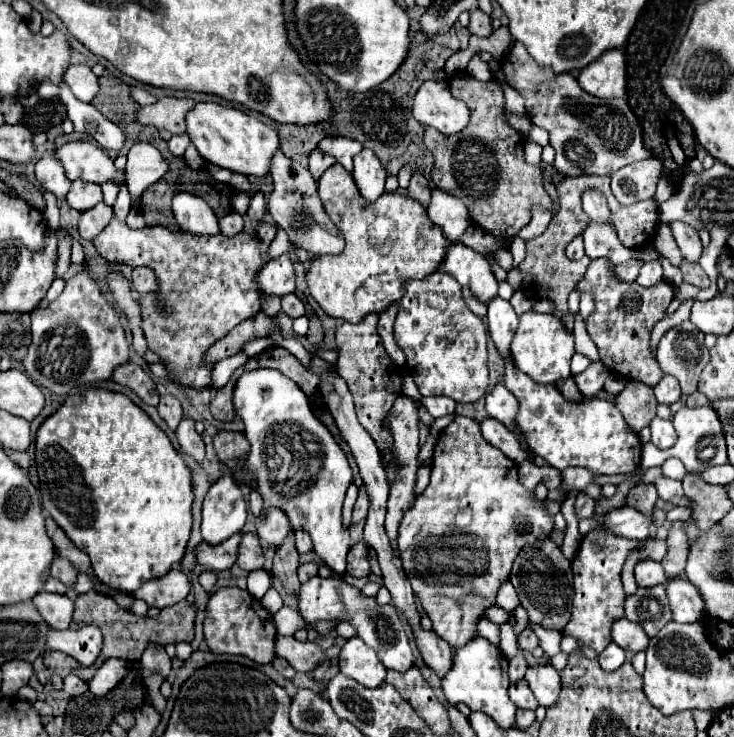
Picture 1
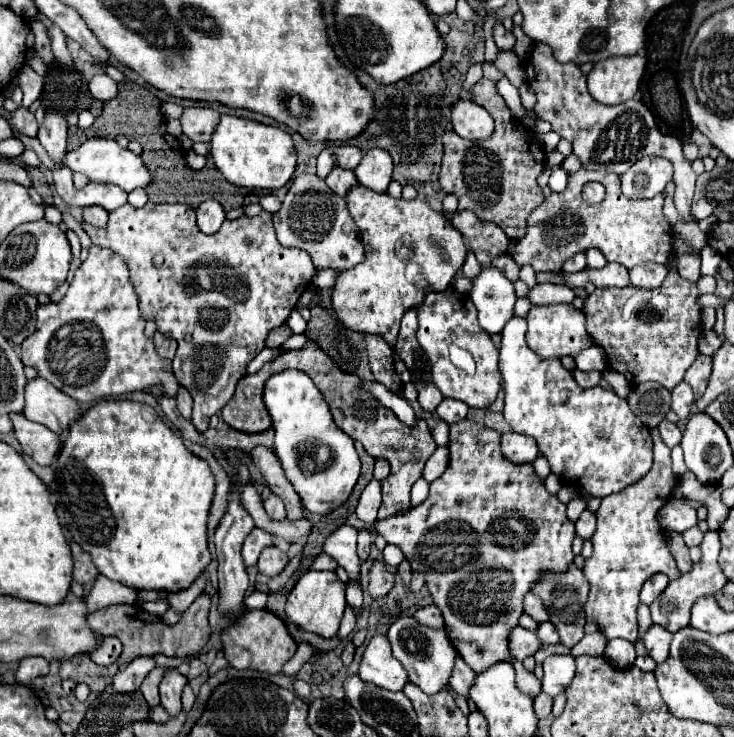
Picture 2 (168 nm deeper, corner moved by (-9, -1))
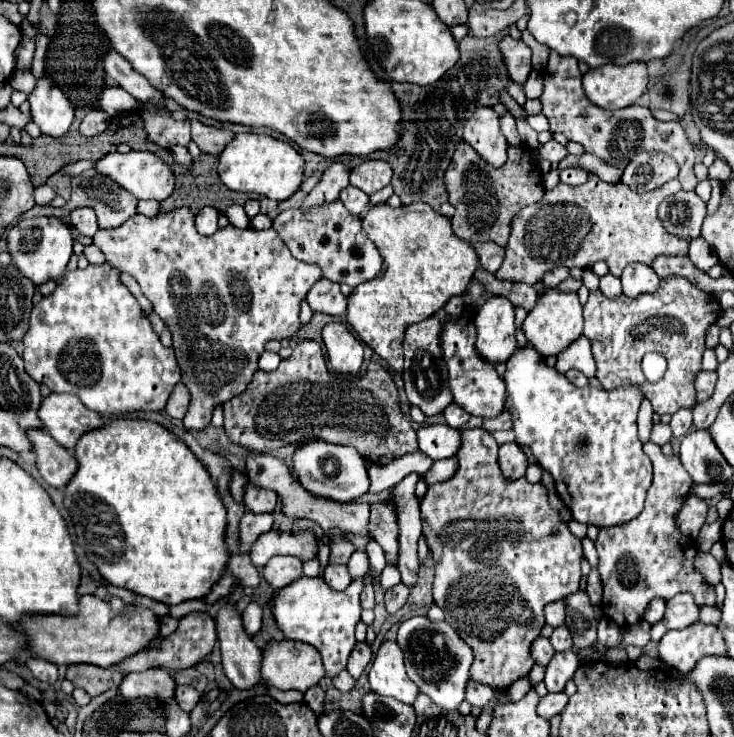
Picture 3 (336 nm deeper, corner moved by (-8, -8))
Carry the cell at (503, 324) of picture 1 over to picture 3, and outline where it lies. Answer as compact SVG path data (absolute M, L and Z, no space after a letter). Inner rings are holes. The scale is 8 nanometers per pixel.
M530 345L516 347L506 361L506 411L512 417L512 429L516 443L530 447L538 463L554 477L558 497L570 509L572 517L580 523L594 523L598 527L610 527L634 519L646 499L646 491L652 483L652 463L642 451L638 439L636 415L640 401L644 399L638 387L622 387L614 391L606 389L578 389L566 379L566 375L546 365L544 357Z

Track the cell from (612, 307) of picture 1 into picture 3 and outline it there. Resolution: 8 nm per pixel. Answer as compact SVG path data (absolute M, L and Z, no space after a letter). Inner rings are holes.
M666 277L658 291L650 295L640 295L640 297L626 297L620 295L616 299L608 299L600 291L592 291L588 297L588 303L584 305L584 335L592 343L592 353L598 365L596 377L600 379L604 389L616 389L616 387L630 387L638 385L644 397L652 403L654 411L664 415L664 413L676 413L680 407L694 407L696 405L696 395L694 395L694 375L702 369L700 359L704 353L704 337L708 327L716 321L718 317L718 301L714 295L694 287L690 281L682 277ZM648 353L660 353L668 361L666 375L658 383L648 383L642 375L640 361Z

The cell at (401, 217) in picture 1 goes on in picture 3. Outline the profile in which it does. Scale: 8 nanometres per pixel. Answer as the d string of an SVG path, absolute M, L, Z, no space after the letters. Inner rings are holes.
M378 203L362 217L362 229L372 239L384 259L384 269L372 281L366 281L348 295L346 323L372 347L394 373L402 373L402 337L404 331L434 315L452 295L462 295L478 267L478 255L468 241L454 235L450 219L436 213L426 203L402 205L398 209Z

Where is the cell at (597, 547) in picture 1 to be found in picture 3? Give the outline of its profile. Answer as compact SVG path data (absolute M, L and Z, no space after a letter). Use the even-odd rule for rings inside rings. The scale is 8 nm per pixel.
M644 443L644 453L650 457L654 465L654 481L648 489L648 497L644 509L638 517L628 523L620 523L614 527L600 529L596 539L598 549L598 571L602 575L602 609L608 619L612 619L618 627L636 625L642 621L646 605L654 597L672 599L678 593L692 593L698 605L714 605L714 587L708 585L700 573L694 571L694 555L696 543L690 537L680 535L674 515L682 507L692 479L686 475L678 457L664 457L662 449L656 443ZM686 543L686 547L684 547Z

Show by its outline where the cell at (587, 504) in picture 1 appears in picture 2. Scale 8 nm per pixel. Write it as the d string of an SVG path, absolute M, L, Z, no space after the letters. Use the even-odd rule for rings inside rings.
M585 510L581 514L581 518L577 520L577 534L581 536L581 540L589 540L595 532L595 514Z

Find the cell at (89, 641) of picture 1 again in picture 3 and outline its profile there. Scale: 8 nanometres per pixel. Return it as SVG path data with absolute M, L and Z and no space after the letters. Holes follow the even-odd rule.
M194 613L194 615L186 615L178 629L164 639L164 643L156 649L150 651L138 651L126 659L122 659L120 663L112 665L112 671L120 671L120 673L132 673L132 671L146 671L150 667L164 667L170 671L180 671L180 669L188 669L194 667L204 655L208 655L212 651L216 643L216 629L214 629L214 619L208 613Z

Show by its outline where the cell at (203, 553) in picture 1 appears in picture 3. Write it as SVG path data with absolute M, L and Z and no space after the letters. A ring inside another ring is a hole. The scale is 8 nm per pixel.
M268 531L256 539L256 543L250 549L250 559L258 571L276 555L294 555L300 561L310 561L316 557L318 545L312 533L300 531L300 533L282 533L282 531Z

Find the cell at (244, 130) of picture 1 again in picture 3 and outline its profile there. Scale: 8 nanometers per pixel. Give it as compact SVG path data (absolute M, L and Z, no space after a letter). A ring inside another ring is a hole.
M238 133L220 153L218 175L226 187L232 191L258 193L274 201L284 201L296 193L302 183L304 159L302 155L288 143L274 139L264 133Z

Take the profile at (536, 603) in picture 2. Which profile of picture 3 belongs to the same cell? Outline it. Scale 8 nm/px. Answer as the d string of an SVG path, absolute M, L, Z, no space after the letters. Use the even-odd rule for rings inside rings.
M562 601L548 603L548 605L544 607L544 617L546 617L546 623L552 625L552 627L562 625L562 619L564 619L564 607L562 607Z

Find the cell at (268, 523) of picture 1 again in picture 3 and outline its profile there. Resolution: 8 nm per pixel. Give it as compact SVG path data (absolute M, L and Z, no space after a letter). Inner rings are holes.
M248 483L246 495L244 495L244 505L252 513L274 513L278 507L278 493L270 489L256 489Z

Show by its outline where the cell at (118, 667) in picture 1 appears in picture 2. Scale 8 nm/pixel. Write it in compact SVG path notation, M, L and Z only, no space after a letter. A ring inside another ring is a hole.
M135 658L129 666L123 666L113 678L115 692L137 692L143 678L155 668L153 658Z

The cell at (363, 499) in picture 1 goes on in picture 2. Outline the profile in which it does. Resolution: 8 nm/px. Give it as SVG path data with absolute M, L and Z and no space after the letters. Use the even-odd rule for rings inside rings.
M361 530L359 532L359 542L357 542L357 556L359 556L361 562L365 562L369 558L369 548L371 548L371 532Z

